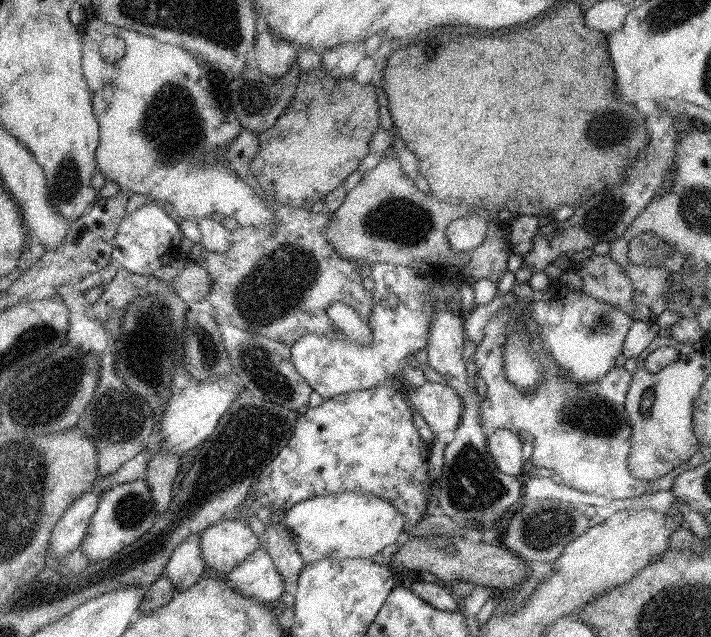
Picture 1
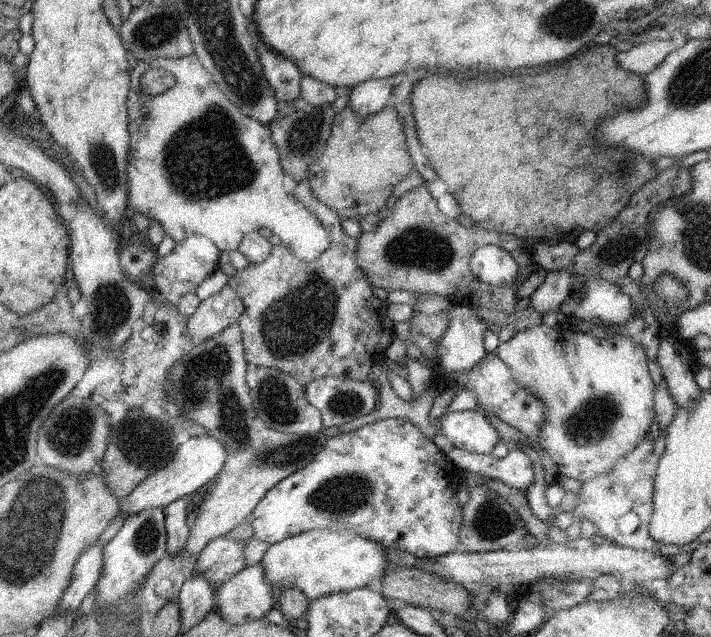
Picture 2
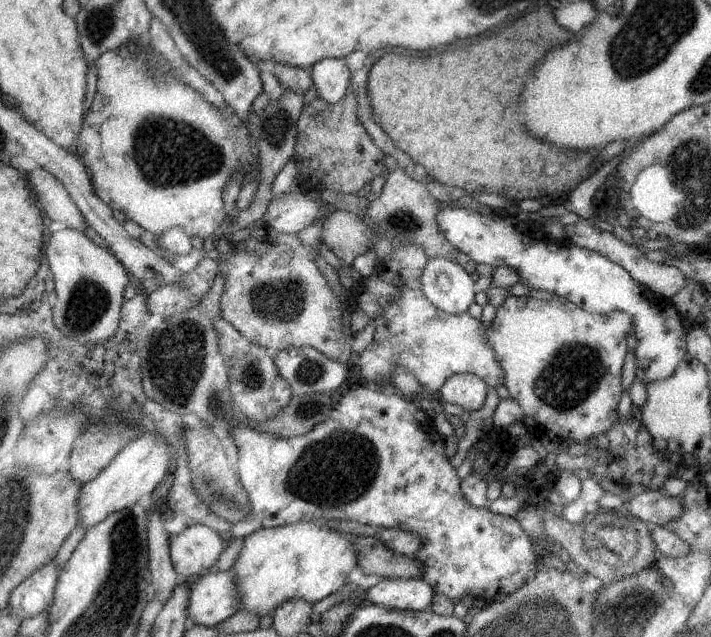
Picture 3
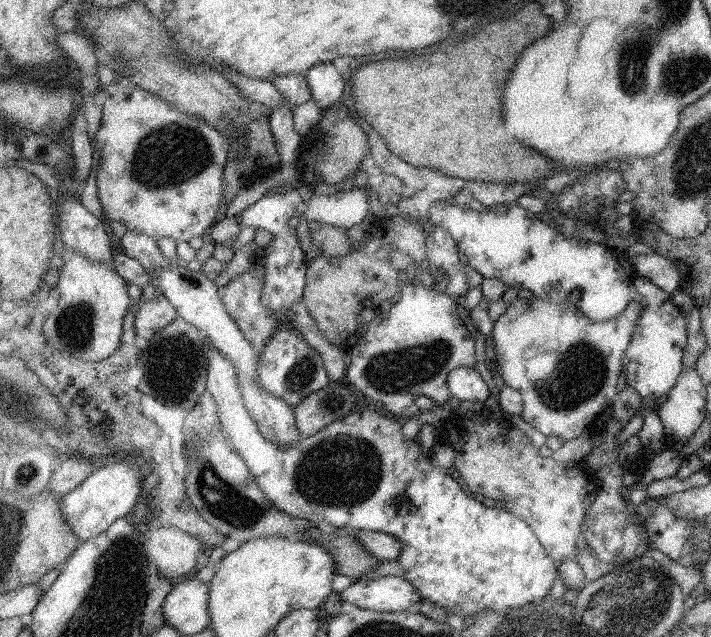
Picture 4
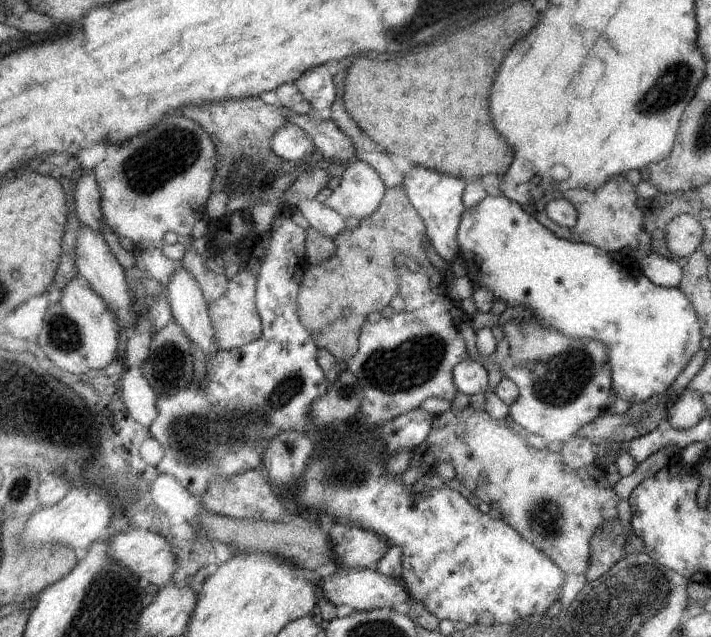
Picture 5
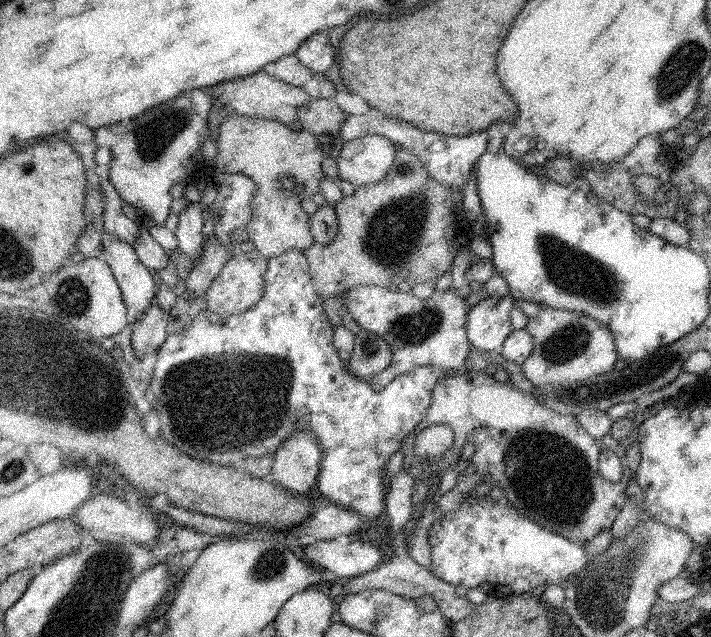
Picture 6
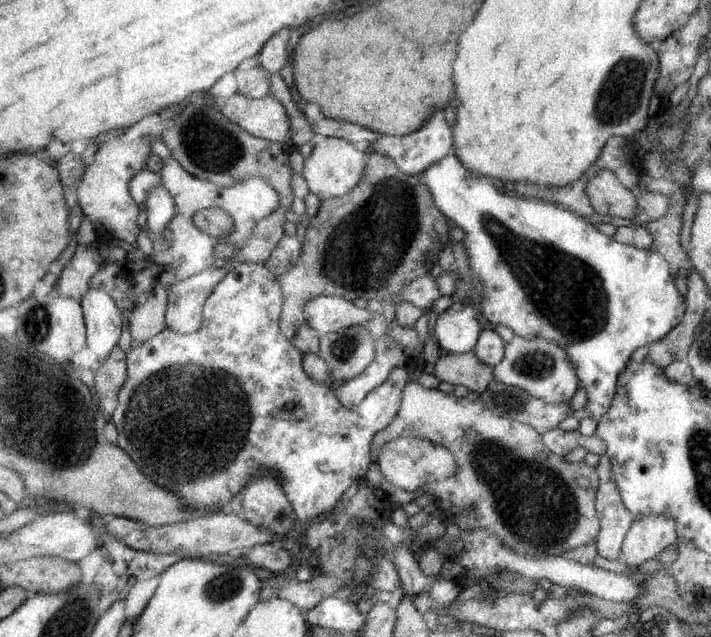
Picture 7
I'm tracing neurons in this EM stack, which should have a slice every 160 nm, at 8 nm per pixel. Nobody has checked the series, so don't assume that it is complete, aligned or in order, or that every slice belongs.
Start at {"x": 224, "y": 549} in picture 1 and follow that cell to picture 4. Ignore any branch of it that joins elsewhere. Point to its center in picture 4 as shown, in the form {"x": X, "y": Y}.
{"x": 177, "y": 553}

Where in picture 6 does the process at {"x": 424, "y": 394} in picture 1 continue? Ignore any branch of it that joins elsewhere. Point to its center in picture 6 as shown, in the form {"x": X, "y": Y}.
{"x": 490, "y": 325}

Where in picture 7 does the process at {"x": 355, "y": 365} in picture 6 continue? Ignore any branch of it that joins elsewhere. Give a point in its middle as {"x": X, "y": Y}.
{"x": 350, "y": 352}

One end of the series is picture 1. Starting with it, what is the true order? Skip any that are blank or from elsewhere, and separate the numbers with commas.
1, 2, 3, 4, 5, 6, 7

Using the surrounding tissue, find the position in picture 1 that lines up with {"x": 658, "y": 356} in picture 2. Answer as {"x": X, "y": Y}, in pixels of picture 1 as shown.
{"x": 635, "y": 313}

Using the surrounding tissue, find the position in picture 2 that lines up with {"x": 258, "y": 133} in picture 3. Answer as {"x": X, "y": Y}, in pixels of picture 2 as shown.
{"x": 285, "y": 158}

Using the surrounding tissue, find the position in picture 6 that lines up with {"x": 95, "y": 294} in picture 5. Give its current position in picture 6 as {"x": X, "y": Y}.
{"x": 108, "y": 257}

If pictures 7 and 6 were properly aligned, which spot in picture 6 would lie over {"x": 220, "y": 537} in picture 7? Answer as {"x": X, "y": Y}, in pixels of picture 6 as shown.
{"x": 247, "y": 527}

